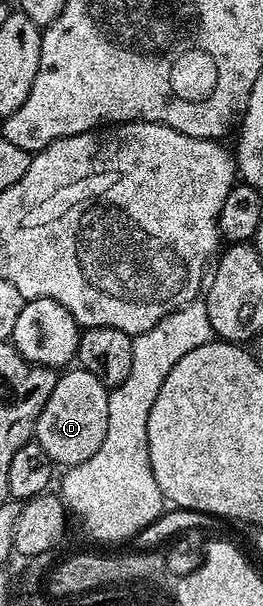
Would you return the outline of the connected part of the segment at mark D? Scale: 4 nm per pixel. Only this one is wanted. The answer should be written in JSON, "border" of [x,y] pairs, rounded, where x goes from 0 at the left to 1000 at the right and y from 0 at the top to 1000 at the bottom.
{"border":[[[274,607],[243,612],[262,616],[232,614],[217,620],[205,645],[190,645],[190,658],[175,658],[175,672],[160,672],[137,693],[129,716],[160,744],[175,744],[175,751],[190,751],[190,757],[228,771],[327,764],[327,757],[388,738],[388,724],[403,724],[414,637],[357,625],[342,612]]]}

